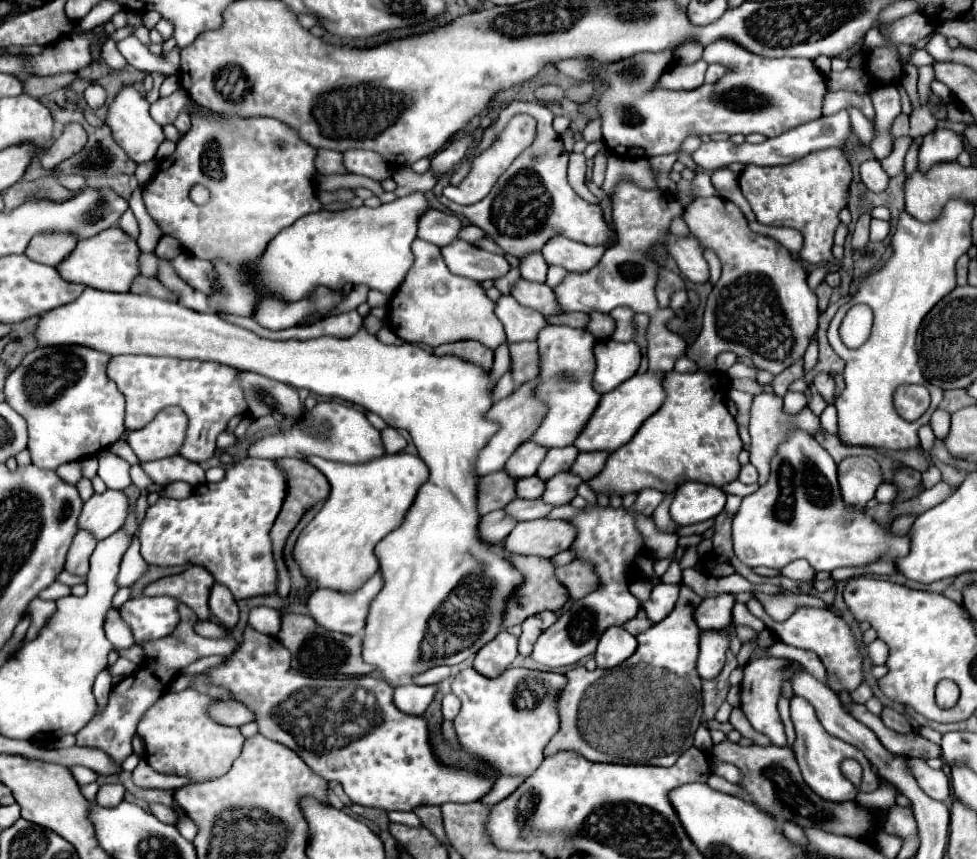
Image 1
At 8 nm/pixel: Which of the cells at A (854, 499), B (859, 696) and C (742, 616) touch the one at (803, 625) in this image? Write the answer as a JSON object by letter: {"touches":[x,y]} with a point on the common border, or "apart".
{"A":"apart","B":{"touches":[856,687]},"C":{"touches":[755,616]}}

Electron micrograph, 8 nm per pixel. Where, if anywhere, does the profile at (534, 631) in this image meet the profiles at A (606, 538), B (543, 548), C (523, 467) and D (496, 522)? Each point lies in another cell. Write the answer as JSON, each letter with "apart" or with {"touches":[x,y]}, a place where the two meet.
{"A":{"touches":[541,634]},"B":"apart","C":"apart","D":"apart"}

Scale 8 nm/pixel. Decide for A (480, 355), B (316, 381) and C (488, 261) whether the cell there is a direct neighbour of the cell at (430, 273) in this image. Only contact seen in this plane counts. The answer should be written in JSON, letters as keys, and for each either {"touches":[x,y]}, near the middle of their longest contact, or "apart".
{"A":{"touches":[466,339]},"B":{"touches":[412,342]},"C":{"touches":[453,272]}}

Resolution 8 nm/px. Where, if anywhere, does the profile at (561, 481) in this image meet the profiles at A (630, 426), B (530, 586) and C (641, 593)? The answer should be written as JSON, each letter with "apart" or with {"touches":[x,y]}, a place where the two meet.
{"A":"apart","B":"apart","C":"apart"}

